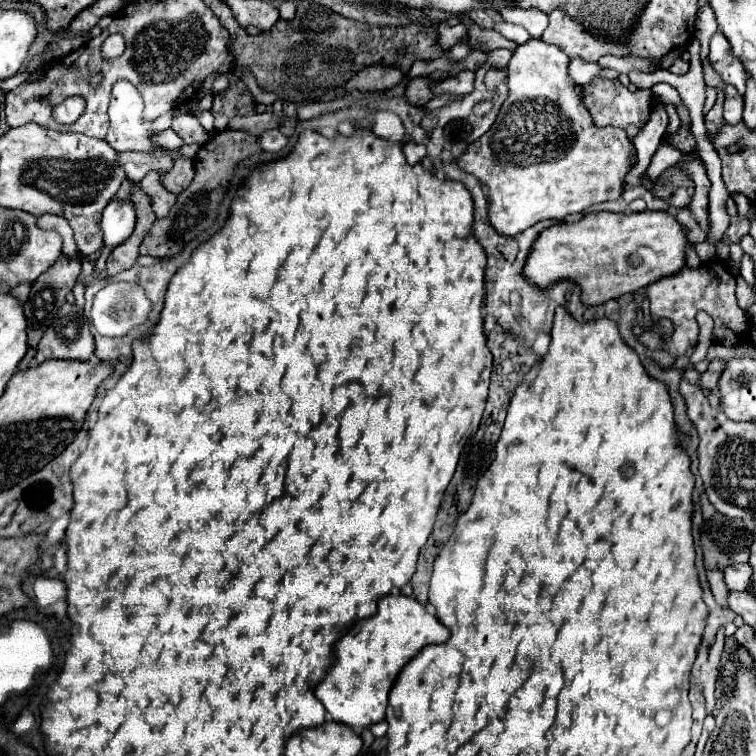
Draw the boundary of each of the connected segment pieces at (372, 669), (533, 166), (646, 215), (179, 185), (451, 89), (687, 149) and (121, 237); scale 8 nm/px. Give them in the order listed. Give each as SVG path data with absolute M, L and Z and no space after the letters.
M385 595L373 617L357 621L349 633L335 645L335 663L325 679L317 685L315 697L325 705L329 715L361 731L385 719L389 691L399 671L409 663L425 645L445 643L449 631L439 619L425 611L421 603L407 595Z
M527 41L513 51L509 69L509 97L501 105L491 129L471 143L459 157L461 169L475 175L489 189L489 221L501 235L519 235L543 219L563 221L567 215L583 213L595 203L617 201L623 193L627 173L635 167L633 141L619 127L595 127L589 111L583 107L581 87L567 75L569 57L545 41Z
M643 211L643 213L589 213L575 223L557 223L545 229L533 243L531 255L525 263L525 277L537 285L547 287L559 279L573 279L581 285L585 305L599 305L609 299L617 299L627 293L635 293L649 283L675 275L685 267L689 249L687 229L667 211Z
M175 159L175 165L165 175L159 175L159 177L161 177L163 187L177 195L181 189L185 189L191 183L193 163L191 159Z
M461 71L457 73L455 77L447 77L439 83L433 85L433 91L435 95L441 95L441 93L455 93L455 95L469 95L473 91L473 71Z
M681 127L675 135L669 135L667 141L673 143L675 147L679 147L683 153L691 153L691 151L695 151L695 139L693 139L691 131L685 129L685 127Z
M111 201L103 209L101 229L103 229L103 245L115 247L121 245L135 227L135 211L131 201Z

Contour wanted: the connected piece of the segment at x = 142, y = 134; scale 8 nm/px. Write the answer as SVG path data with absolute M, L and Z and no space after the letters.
M119 81L115 87L113 87L113 97L111 97L111 105L109 105L109 131L107 131L107 137L105 141L115 149L115 151L149 151L151 147L155 147L149 137L159 133L157 131L157 123L159 123L159 129L167 129L171 127L173 123L173 111L161 115L157 121L153 123L143 123L141 121L141 111L143 111L143 99L139 95L139 91L127 83L127 81Z

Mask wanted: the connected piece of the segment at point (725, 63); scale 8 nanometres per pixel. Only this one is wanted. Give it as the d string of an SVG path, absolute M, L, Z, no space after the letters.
M717 31L711 37L711 53L709 61L713 69L721 75L721 79L729 85L735 85L737 91L743 95L745 93L745 83L747 83L747 73L743 67L739 67L739 61L735 61L735 55L731 55L731 47L727 47L727 39L723 39L721 31Z

